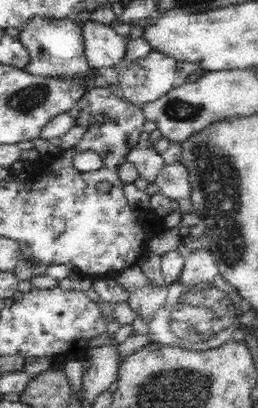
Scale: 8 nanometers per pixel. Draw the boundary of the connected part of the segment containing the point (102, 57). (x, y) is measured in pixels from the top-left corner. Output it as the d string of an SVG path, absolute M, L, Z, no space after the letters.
M87 17L78 20L82 23L85 54L91 68L119 69L127 63L126 36L118 34L109 24Z

